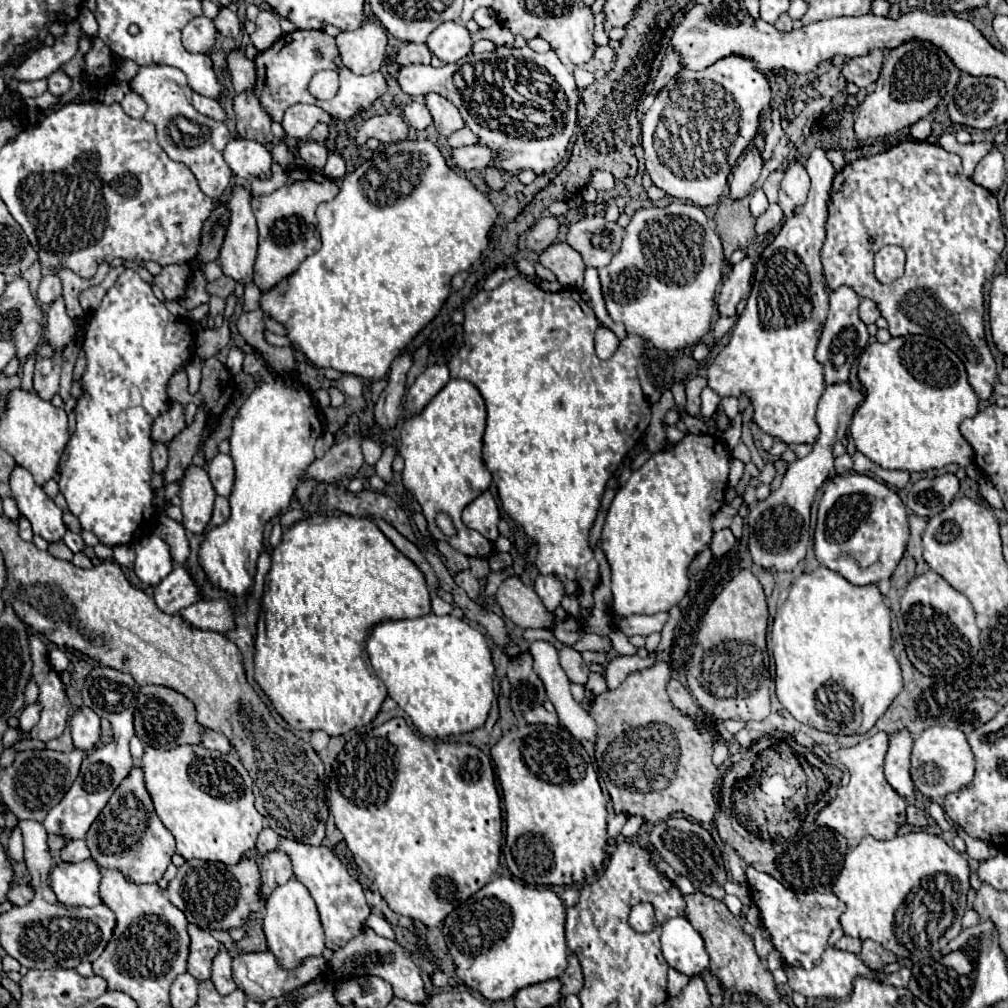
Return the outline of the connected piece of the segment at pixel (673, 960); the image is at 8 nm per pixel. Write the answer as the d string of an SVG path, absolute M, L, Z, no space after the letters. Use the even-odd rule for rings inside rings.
M685 917L665 921L661 931L661 951L669 967L693 977L709 967L709 955L701 935Z

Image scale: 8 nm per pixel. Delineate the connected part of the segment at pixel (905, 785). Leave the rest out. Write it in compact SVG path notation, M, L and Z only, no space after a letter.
M901 729L889 737L889 749L885 755L885 777L887 783L901 795L911 799L915 793L913 781L909 777L909 755L913 739L907 729Z

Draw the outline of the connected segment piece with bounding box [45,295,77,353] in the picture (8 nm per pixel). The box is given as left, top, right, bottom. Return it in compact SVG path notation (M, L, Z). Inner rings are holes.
M59 295L55 299L55 311L47 311L47 331L45 331L45 341L61 353L75 337L77 325L67 317L65 313L65 299Z

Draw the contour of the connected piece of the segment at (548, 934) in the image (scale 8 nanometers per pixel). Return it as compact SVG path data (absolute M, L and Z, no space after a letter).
M497 877L443 921L443 935L457 977L489 1001L507 1001L523 987L557 979L567 967L565 907L549 889L529 889Z

